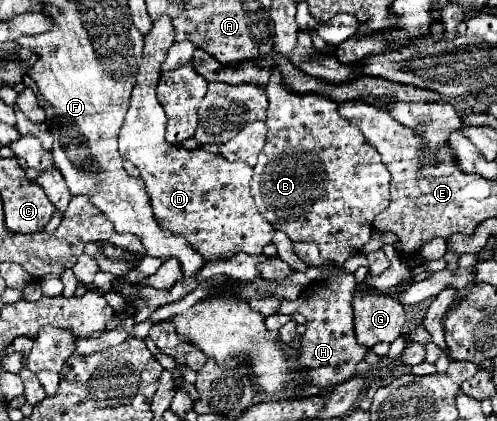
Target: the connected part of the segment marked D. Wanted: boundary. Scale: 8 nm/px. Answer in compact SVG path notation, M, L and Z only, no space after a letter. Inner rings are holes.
M161 16L145 36L143 62L135 76L131 108L119 134L119 152L139 168L159 224L165 230L185 236L187 242L205 256L205 260L219 260L221 252L263 254L263 246L273 238L273 228L261 216L249 194L253 168L241 160L227 162L209 150L169 146L165 140L167 116L155 98L155 88L161 76L159 64L173 44L173 34L171 18ZM205 192L207 200L203 200Z

